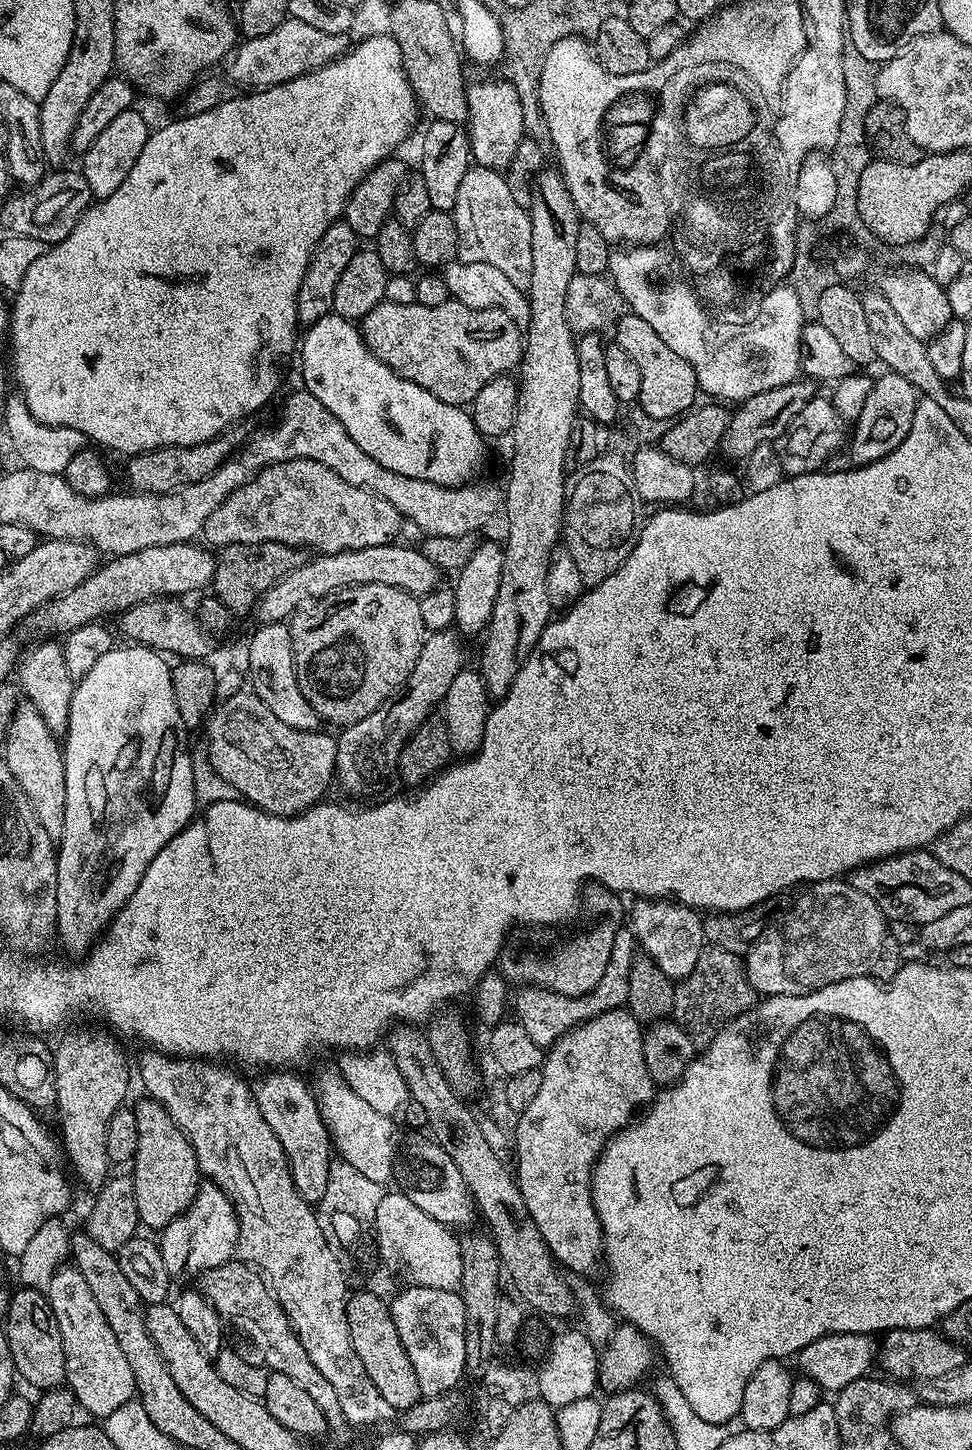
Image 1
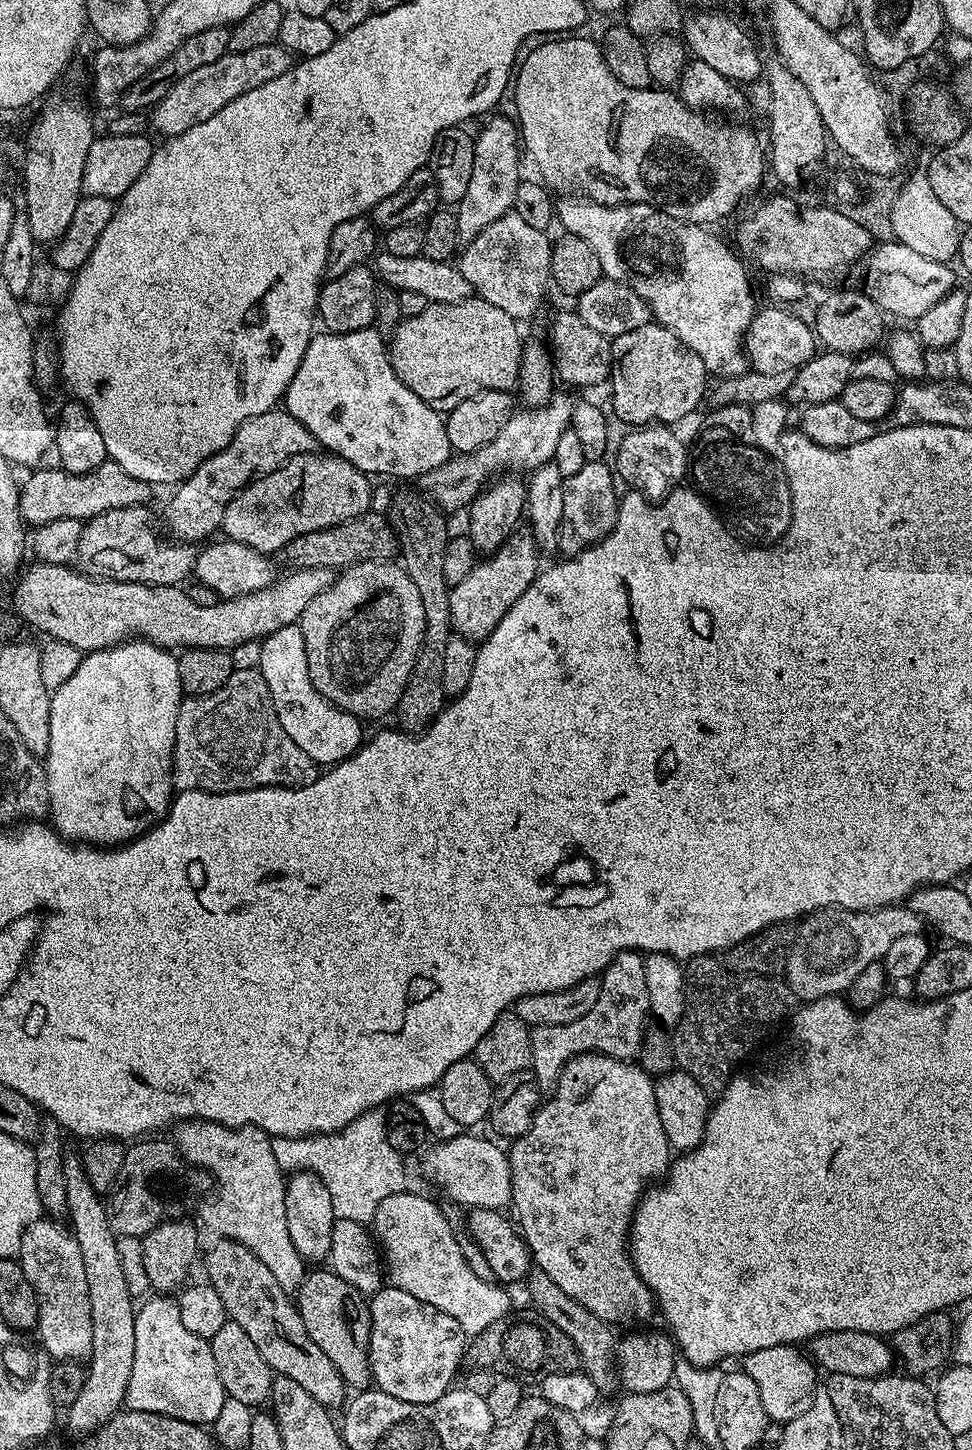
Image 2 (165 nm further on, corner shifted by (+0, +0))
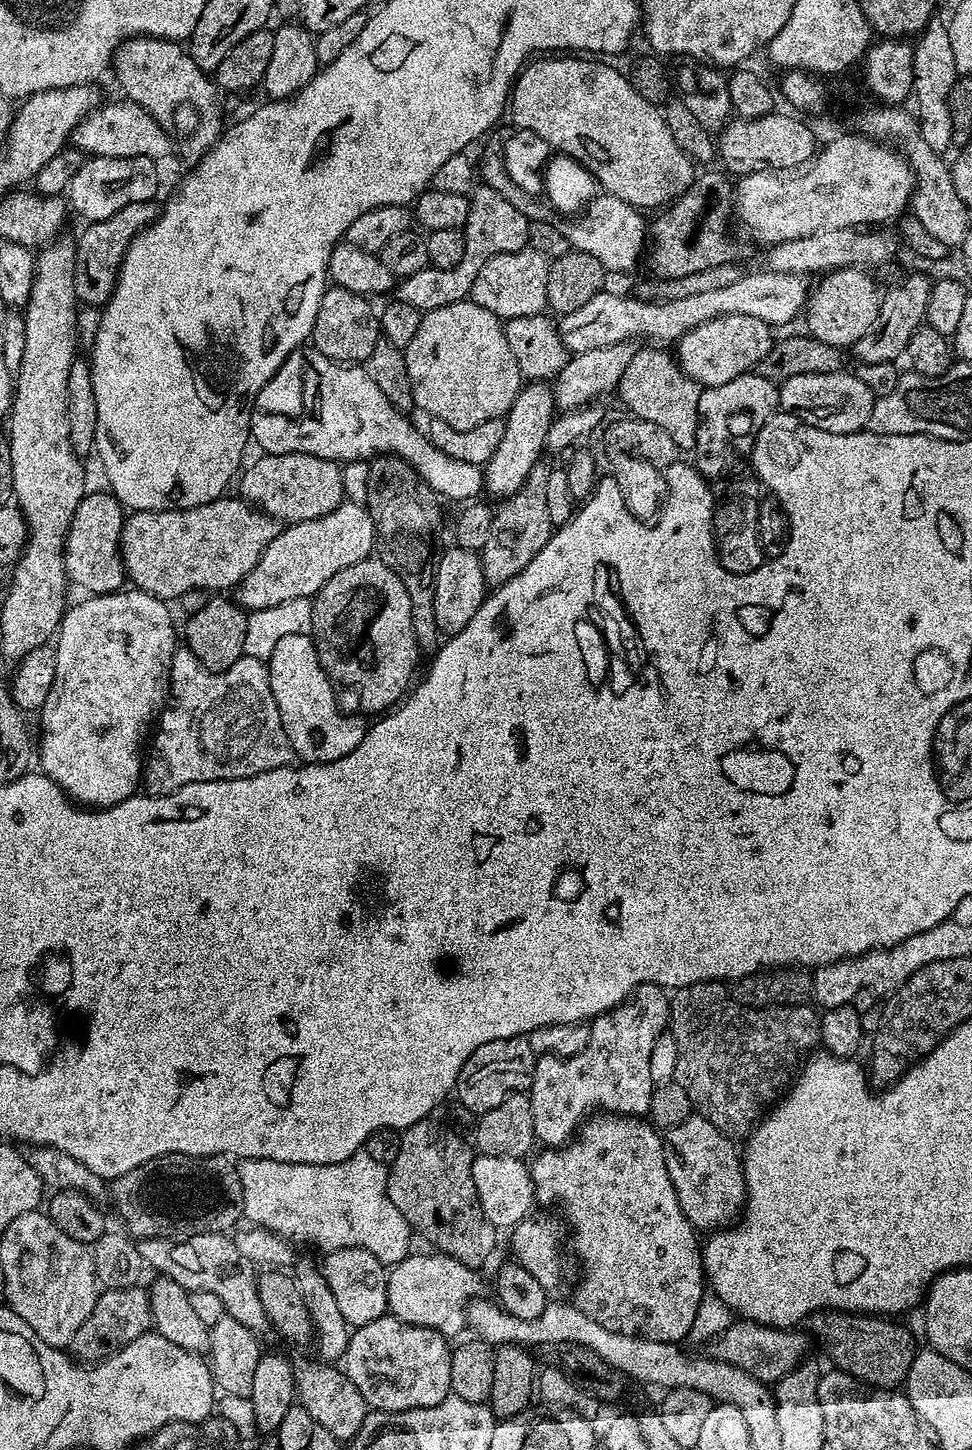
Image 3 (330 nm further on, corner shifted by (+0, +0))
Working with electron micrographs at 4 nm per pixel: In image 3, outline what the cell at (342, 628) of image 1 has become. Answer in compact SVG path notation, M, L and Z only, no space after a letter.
M379 558L359 560L358 562L354 562L354 566L346 566L346 570L338 570L338 574L334 574L334 578L330 578L330 582L326 582L326 586L322 586L322 590L316 593L311 603L312 628L310 635L312 641L316 643L318 658L322 662L322 666L326 670L328 677L337 685L345 684L350 691L356 692L361 706L365 708L363 711L367 715L374 714L373 716L378 716L387 713L409 691L410 685L413 683L412 671L416 668L416 656L418 657L416 635L414 634L414 626L410 618L410 594L406 594L406 586L402 586L398 574L394 574L394 570L390 570L390 566L386 566Z

